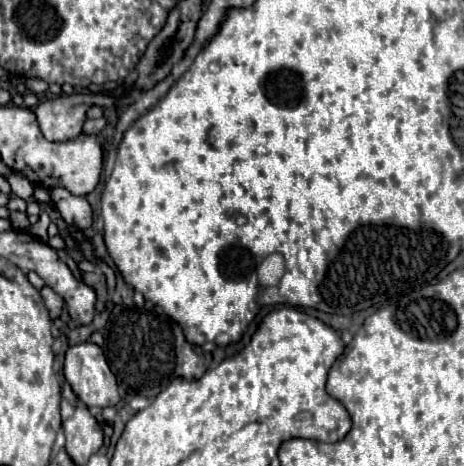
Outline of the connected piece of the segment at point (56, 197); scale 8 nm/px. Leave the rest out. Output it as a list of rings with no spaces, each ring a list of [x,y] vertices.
[[[55,187],[49,189],[49,197],[53,199],[57,211],[61,213],[61,217],[65,219],[65,223],[73,229],[87,229],[93,223],[93,211],[91,205],[87,203],[85,197],[77,197],[73,193],[69,193],[63,187]]]

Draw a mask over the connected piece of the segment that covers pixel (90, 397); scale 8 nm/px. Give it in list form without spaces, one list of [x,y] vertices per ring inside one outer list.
[[[79,343],[67,349],[65,379],[73,393],[89,407],[109,407],[119,403],[117,379],[111,373],[101,347],[95,343]]]

